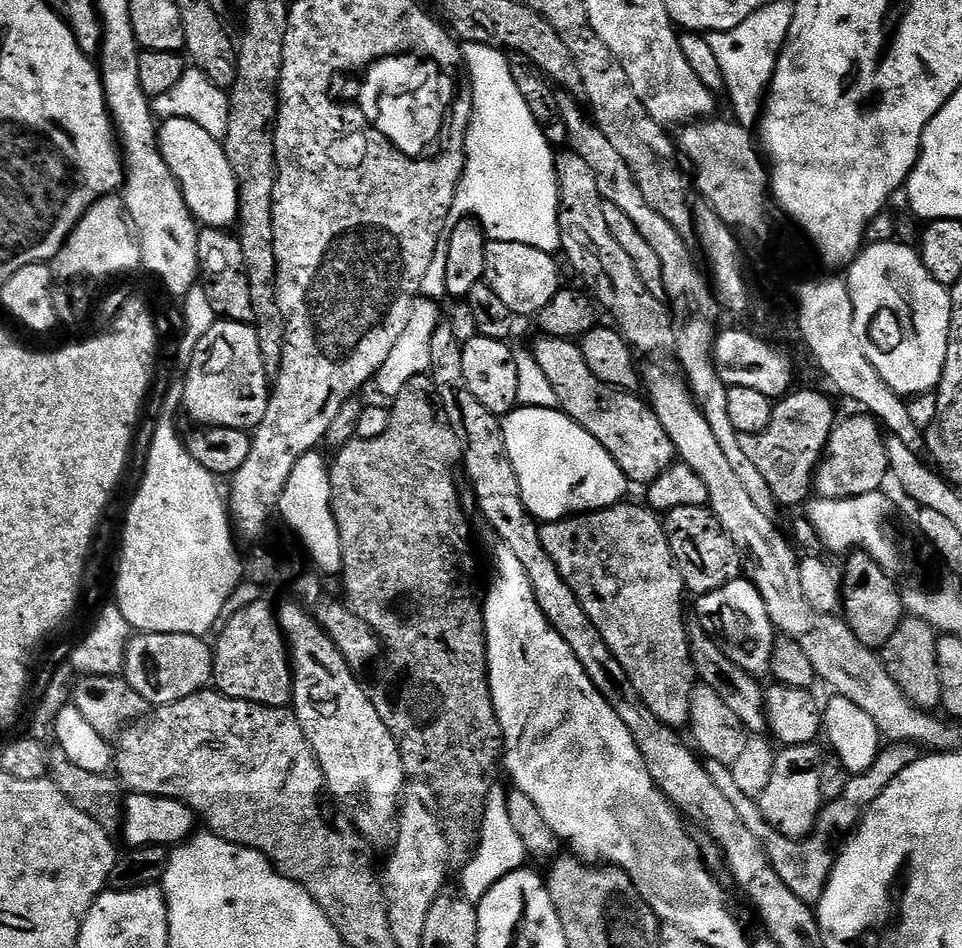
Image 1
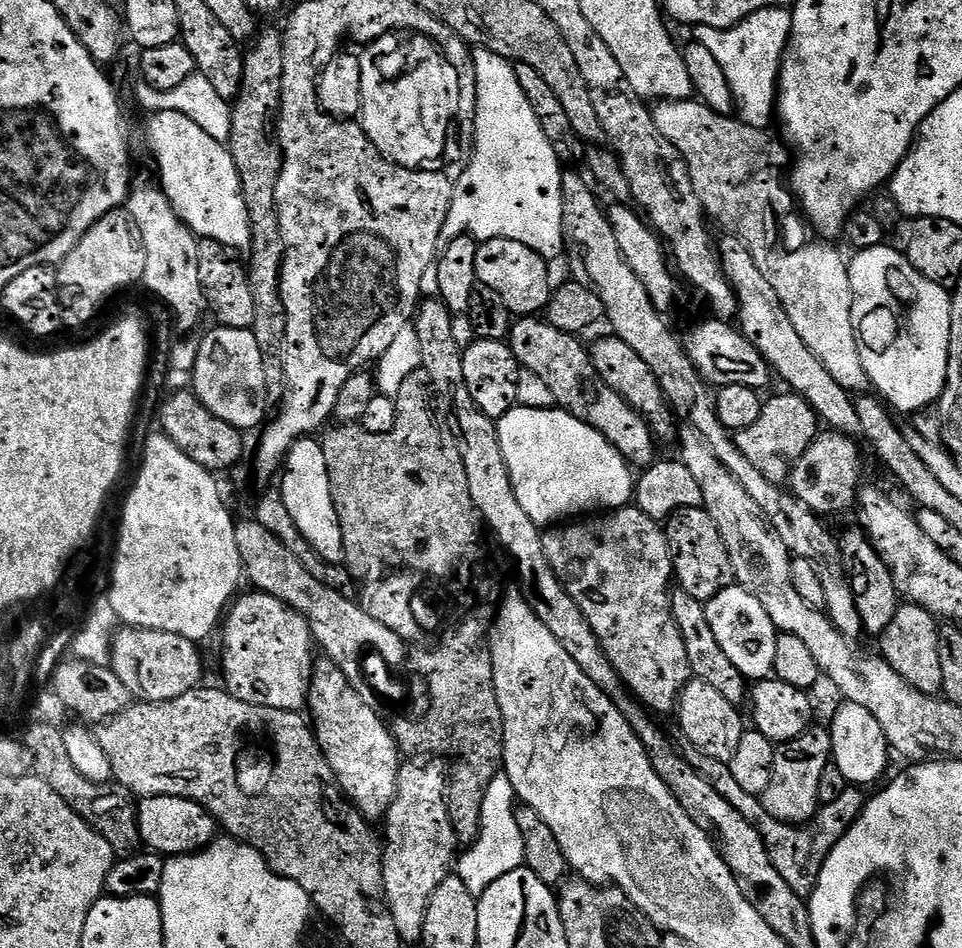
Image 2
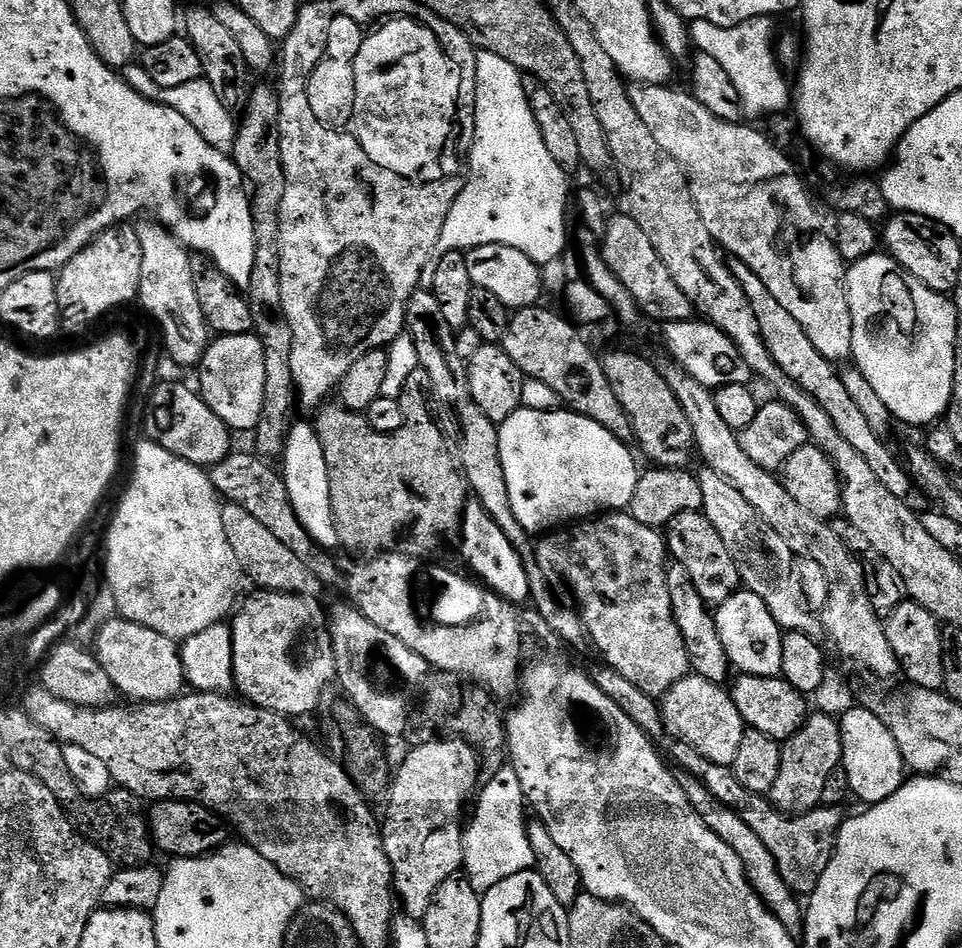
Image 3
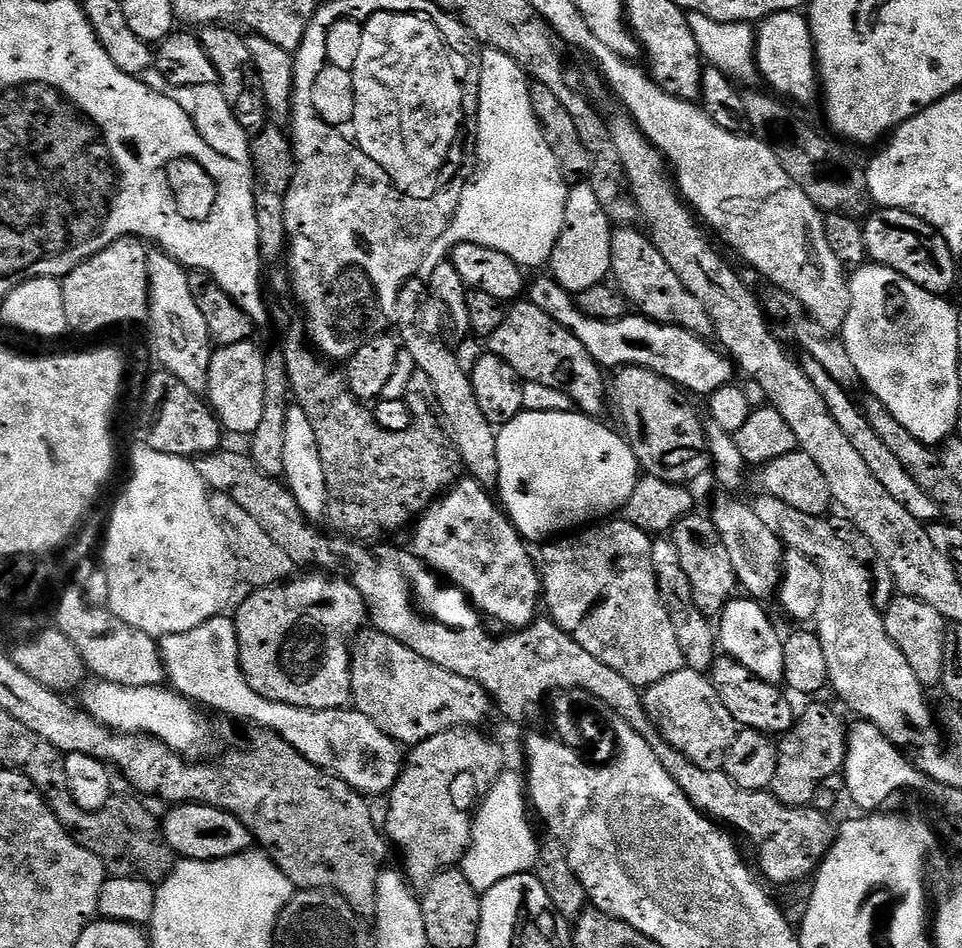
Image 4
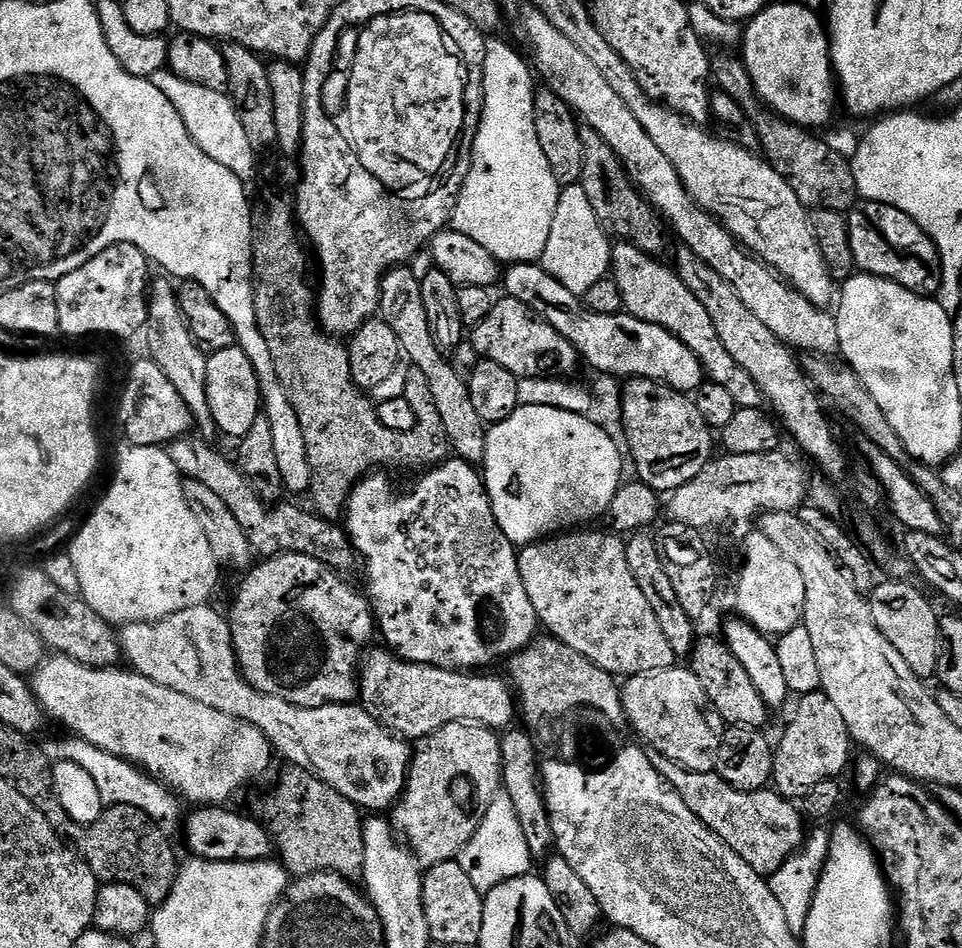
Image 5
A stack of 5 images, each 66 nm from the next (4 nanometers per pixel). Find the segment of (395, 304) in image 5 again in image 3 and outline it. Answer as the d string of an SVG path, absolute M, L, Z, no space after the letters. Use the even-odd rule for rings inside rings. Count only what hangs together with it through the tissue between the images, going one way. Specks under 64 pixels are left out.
M417 290L408 300L408 315L406 317L406 332L412 337L414 348L420 359L419 367L430 374L431 393L441 402L447 402L456 411L456 420L460 423L458 439L462 466L468 479L471 495L480 501L480 505L502 526L502 534L510 538L510 546L514 546L516 553L524 560L526 578L530 582L530 600L534 608L540 612L542 618L550 624L561 645L569 644L572 648L588 648L590 641L584 619L580 617L575 607L567 608L556 601L552 588L548 585L549 573L545 571L539 560L536 559L536 549L533 537L522 526L522 522L514 516L514 506L510 504L510 490L506 490L506 470L502 470L502 454L500 453L500 429L474 402L470 394L468 381L468 365L462 358L458 358L456 332L446 322L442 314L442 306L438 306L438 298L430 290Z

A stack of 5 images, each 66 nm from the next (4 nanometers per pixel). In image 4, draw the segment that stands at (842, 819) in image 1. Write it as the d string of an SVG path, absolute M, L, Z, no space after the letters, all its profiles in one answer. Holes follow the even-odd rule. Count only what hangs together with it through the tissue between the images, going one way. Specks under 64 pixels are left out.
M666 741L660 744L660 748L653 750L654 754L658 754L662 766L666 766L668 773L676 779L678 786L698 812L707 814L721 825L729 824L760 851L760 868L764 871L765 881L790 884L794 880L804 880L808 875L809 879L823 864L824 857L832 849L834 839L834 824L832 828L831 822L828 821L831 819L825 813L811 806L786 806L777 796L772 795L771 791L742 790L722 770L704 772Z

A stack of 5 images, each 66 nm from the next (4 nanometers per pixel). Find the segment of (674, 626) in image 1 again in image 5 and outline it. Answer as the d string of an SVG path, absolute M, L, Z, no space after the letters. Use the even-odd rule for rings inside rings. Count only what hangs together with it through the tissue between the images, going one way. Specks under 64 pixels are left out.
M572 530L567 534L560 534L555 538L548 538L543 542L529 544L519 549L522 582L526 586L526 594L530 594L530 606L534 606L537 621L543 627L544 624L548 627L545 628L547 635L560 639L566 646L570 646L571 649L585 655L590 662L596 663L602 670L611 672L617 678L641 676L647 672L657 672L658 670L666 670L673 667L677 663L676 655L674 650L670 650L670 642L666 642L666 634L662 634L662 626L658 626L658 618L654 614L654 610L650 610L650 602L646 602L646 594L642 594L642 590L630 570L628 549L625 541L619 535L613 534L608 530L605 530L605 532L588 531L592 530Z

